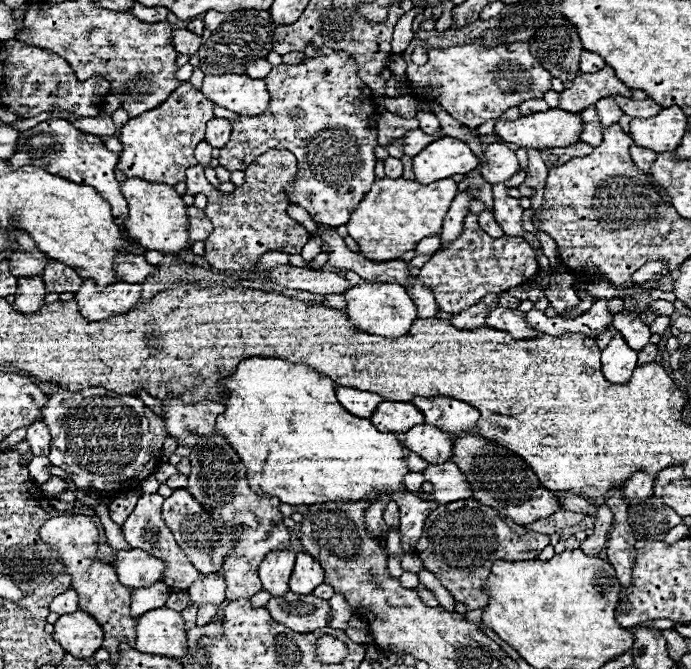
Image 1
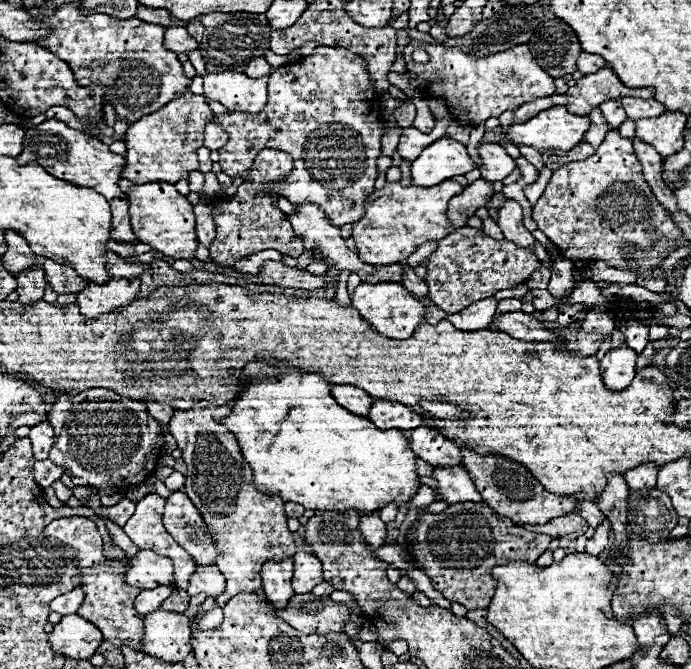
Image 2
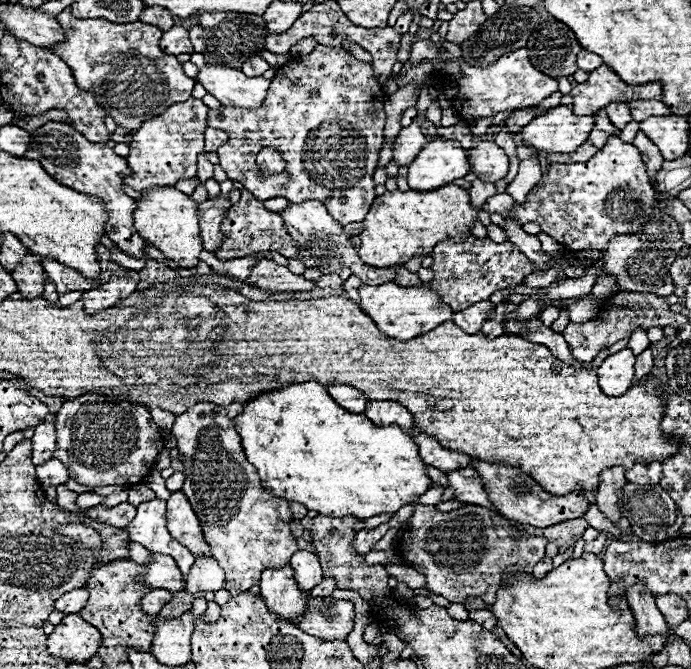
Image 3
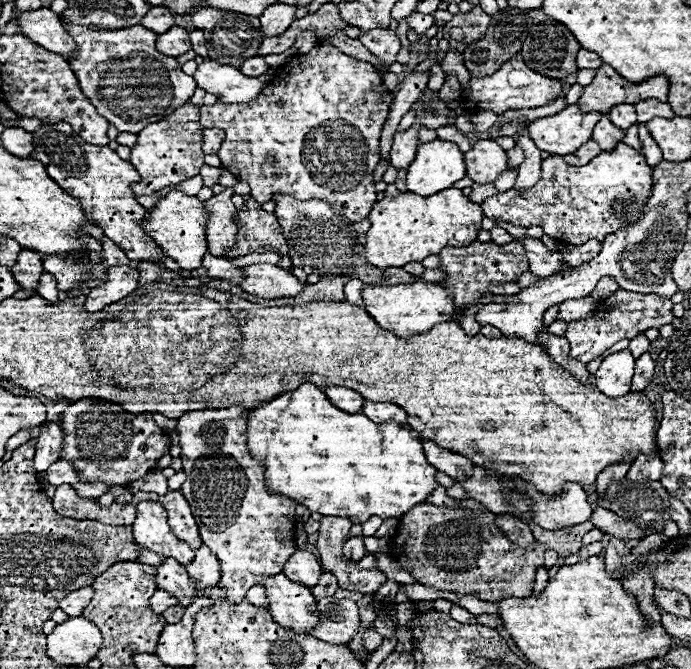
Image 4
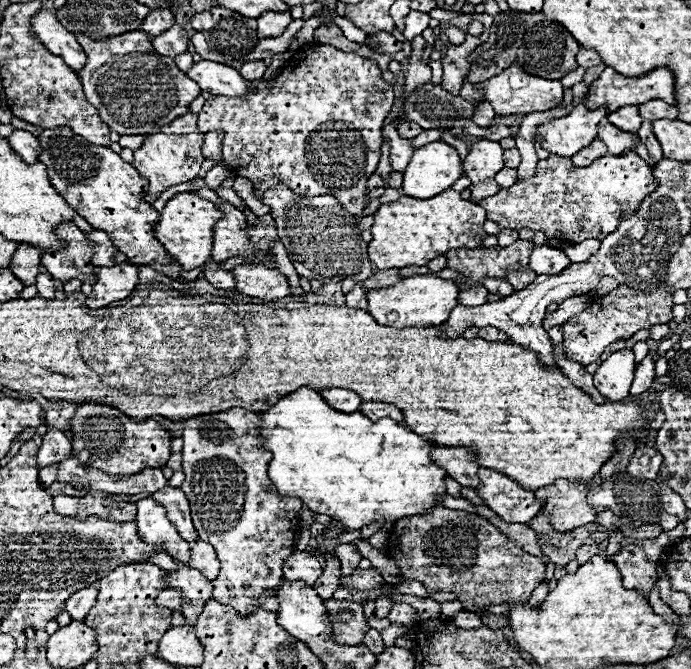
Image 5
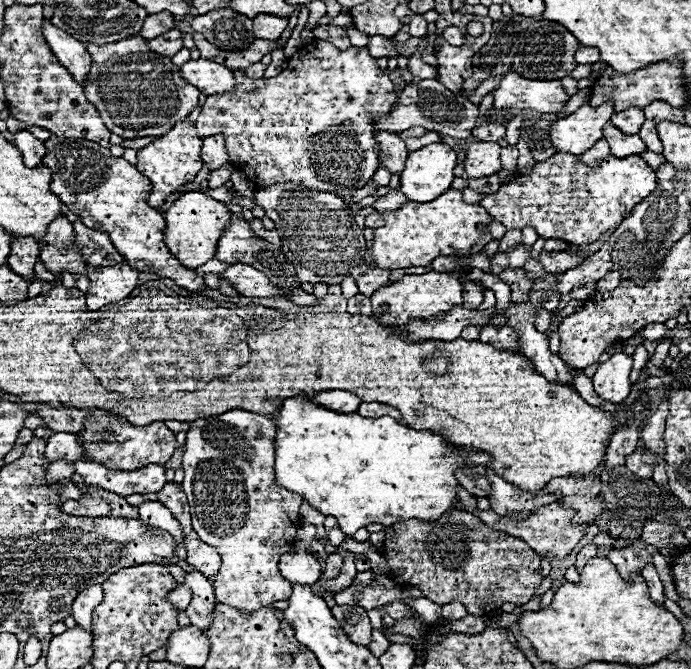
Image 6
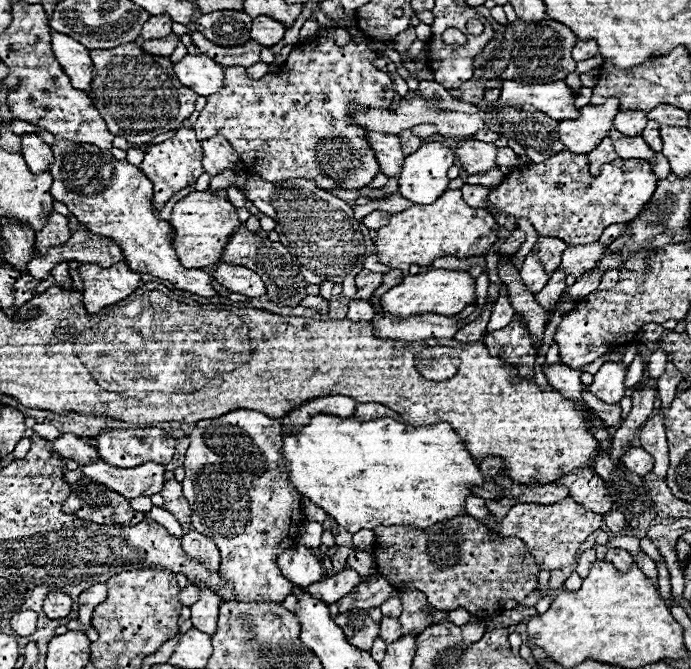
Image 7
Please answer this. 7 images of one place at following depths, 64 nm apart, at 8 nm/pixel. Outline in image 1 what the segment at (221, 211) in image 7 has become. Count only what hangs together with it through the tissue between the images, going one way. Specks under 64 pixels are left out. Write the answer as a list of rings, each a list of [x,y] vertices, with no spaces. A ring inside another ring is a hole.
[[[128,178],[120,184],[120,190],[128,200],[130,212],[126,218],[126,230],[134,242],[162,254],[180,254],[182,250],[192,246],[192,240],[188,238],[188,206],[172,186]]]

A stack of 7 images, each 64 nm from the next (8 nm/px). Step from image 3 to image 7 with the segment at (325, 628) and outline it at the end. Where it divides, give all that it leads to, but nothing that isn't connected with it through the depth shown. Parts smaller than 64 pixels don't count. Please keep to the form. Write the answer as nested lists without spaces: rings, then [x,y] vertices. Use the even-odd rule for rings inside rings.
[[[352,610],[336,616],[336,624],[344,630],[348,638],[352,638],[352,646],[364,652],[372,650],[374,640],[380,636],[380,624],[374,622],[366,610]]]

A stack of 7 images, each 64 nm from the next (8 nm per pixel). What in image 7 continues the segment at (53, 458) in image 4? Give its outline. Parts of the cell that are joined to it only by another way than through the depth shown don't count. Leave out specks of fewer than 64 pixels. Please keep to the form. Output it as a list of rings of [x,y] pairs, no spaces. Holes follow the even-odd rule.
[[[62,434],[60,438],[56,438],[54,450],[56,450],[56,454],[64,454],[64,458],[70,458],[78,464],[96,462],[100,458],[96,448],[92,444],[88,444],[88,440],[78,438],[74,434]]]

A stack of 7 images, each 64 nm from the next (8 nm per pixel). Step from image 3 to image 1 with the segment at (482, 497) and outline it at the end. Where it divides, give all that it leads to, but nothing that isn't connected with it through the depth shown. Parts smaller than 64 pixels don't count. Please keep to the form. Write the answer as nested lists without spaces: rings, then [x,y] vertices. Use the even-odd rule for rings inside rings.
[[[454,462],[436,464],[436,466],[430,464],[424,470],[424,478],[430,482],[430,488],[432,488],[430,498],[438,504],[448,504],[448,502],[472,498],[468,480]]]

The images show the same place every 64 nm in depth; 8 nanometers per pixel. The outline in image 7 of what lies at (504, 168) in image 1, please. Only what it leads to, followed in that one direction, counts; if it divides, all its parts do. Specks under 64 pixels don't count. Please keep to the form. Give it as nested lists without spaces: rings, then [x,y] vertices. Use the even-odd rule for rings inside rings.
[[[460,140],[458,146],[454,148],[454,154],[456,154],[456,160],[458,164],[468,172],[468,174],[478,174],[478,172],[486,172],[490,168],[496,166],[494,158],[496,158],[496,150],[498,146],[492,144],[492,142],[480,142],[480,140]]]

